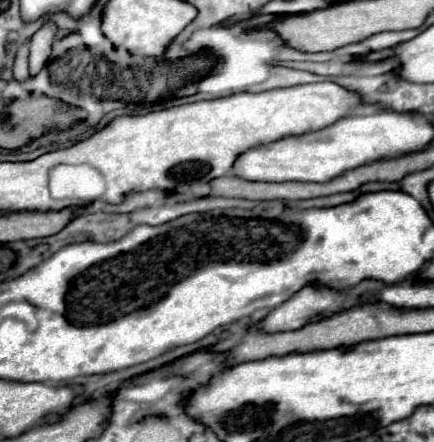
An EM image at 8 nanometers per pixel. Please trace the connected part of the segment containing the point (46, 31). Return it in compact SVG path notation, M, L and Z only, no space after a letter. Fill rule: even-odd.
M48 23L44 25L30 41L30 75L38 75L48 59L50 59L50 53L52 53L52 45L54 45L54 23Z

